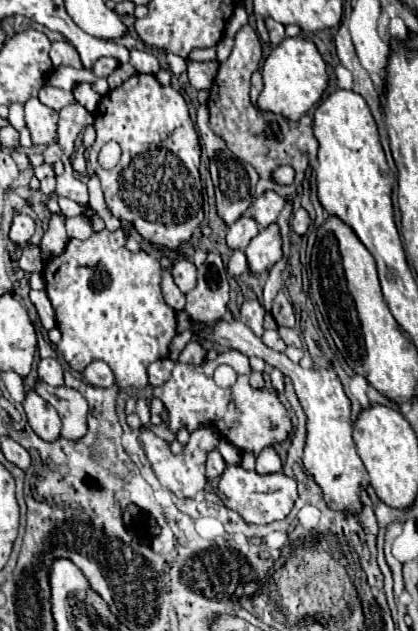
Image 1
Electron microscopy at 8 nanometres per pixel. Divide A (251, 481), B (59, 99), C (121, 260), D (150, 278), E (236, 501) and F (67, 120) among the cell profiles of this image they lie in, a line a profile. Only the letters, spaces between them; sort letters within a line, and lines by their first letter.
A E
B
C D
F

